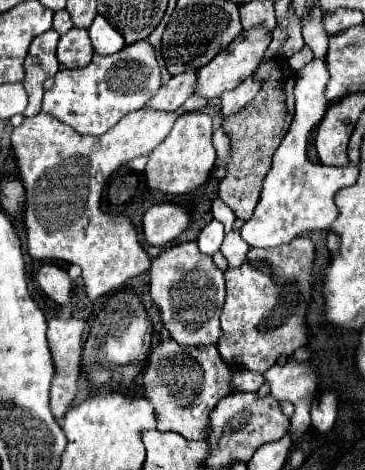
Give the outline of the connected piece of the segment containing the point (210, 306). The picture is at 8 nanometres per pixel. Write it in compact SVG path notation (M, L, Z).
M182 242L152 260L150 296L162 312L162 322L180 346L214 344L220 338L220 312L224 306L224 274L210 256L198 252L196 242Z

